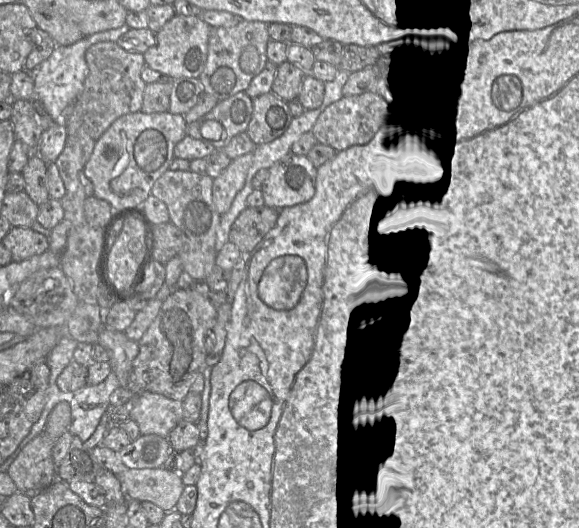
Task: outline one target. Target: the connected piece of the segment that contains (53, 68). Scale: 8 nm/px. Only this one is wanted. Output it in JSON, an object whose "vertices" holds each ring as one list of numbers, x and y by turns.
{"vertices":[[124,24,119,28,90,35,72,45,57,45,52,54,31,71,34,80,34,101,39,102,53,120,61,121,83,90,88,75,85,58,87,49,99,42,116,42,129,29,130,27]]}

